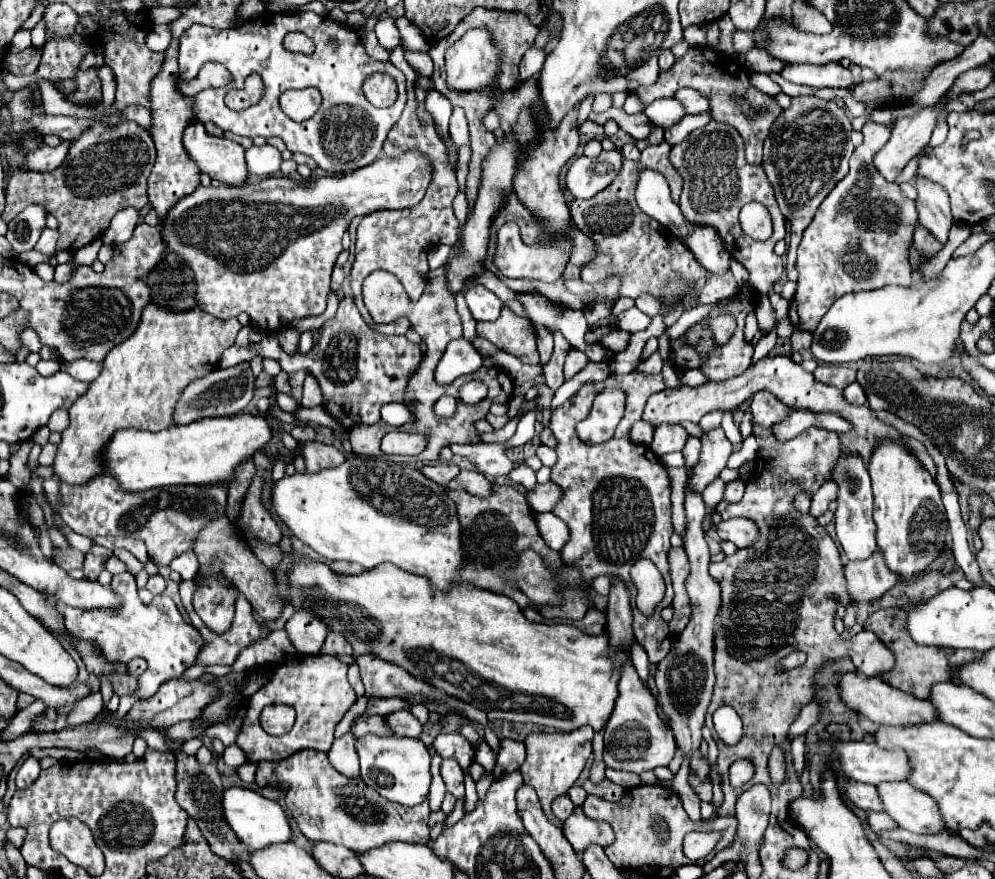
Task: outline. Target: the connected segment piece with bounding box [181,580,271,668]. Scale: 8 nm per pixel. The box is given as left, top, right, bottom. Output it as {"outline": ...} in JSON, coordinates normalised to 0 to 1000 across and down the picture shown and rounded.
{"outline":[[[186,660],[186,662],[182,662],[182,680],[184,680],[184,689],[186,689],[186,694],[188,694],[188,699],[190,699],[190,703],[192,703],[192,710],[200,717],[200,721],[206,726],[206,735],[202,735],[202,744],[198,744],[198,758],[214,758],[214,755],[224,755],[224,758],[234,758],[236,755],[236,751],[238,751],[238,746],[242,744],[242,739],[246,739],[248,735],[252,735],[254,730],[258,730],[258,728],[264,728],[264,726],[268,726],[270,721],[272,721],[272,717],[270,714],[266,714],[266,712],[262,712],[258,705],[256,705],[256,701],[254,701],[254,692],[252,692],[252,687],[248,685],[248,680],[244,680],[244,676],[242,676],[242,671],[238,671],[238,669],[234,669],[232,667],[232,671],[238,676],[238,683],[236,683],[236,705],[234,705],[234,712],[224,721],[224,724],[218,724],[218,721],[214,721],[210,714],[206,714],[206,710],[200,705],[200,701],[196,699],[196,694],[194,694],[194,689],[192,689],[192,680],[194,680],[194,676],[196,676],[196,662],[194,660]]]}

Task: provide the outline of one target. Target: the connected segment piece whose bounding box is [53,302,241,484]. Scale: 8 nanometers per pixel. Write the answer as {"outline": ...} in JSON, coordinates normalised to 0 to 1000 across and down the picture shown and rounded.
{"outline":[[[150,344],[150,348],[146,348],[142,366],[138,371],[138,375],[126,387],[122,389],[122,394],[110,398],[110,403],[104,410],[104,421],[99,425],[97,432],[93,432],[89,437],[89,444],[69,464],[69,473],[71,473],[71,482],[61,491],[61,505],[55,519],[55,528],[53,535],[57,539],[57,544],[61,544],[63,548],[69,551],[83,551],[87,546],[93,544],[93,539],[102,539],[102,526],[99,526],[99,514],[104,512],[106,503],[110,503],[110,498],[114,496],[116,489],[122,487],[140,487],[140,489],[152,489],[152,491],[160,491],[166,489],[170,485],[174,485],[172,471],[174,471],[174,462],[180,455],[182,444],[198,432],[204,430],[206,425],[210,425],[212,421],[218,419],[222,403],[236,391],[238,378],[242,375],[242,369],[238,362],[230,362],[230,364],[218,364],[206,355],[202,355],[200,350],[194,353],[166,353],[162,348],[158,348],[156,344]]]}

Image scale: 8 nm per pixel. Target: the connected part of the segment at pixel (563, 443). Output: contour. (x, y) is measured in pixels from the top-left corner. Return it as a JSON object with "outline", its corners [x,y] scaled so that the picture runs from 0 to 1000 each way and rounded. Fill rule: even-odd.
{"outline":[[[630,425],[630,428],[614,428],[602,437],[588,437],[574,455],[570,455],[566,462],[554,469],[552,487],[556,489],[560,498],[560,528],[554,532],[554,546],[566,557],[564,571],[556,578],[556,585],[562,587],[572,598],[572,617],[564,626],[564,635],[568,644],[576,644],[584,651],[584,658],[588,667],[584,671],[590,671],[594,667],[596,658],[602,653],[622,656],[632,671],[634,678],[634,692],[636,699],[636,714],[640,730],[648,737],[652,744],[652,753],[660,755],[664,749],[670,746],[674,737],[674,726],[668,712],[668,705],[663,696],[669,689],[673,689],[677,679],[675,662],[670,644],[670,628],[674,623],[674,544],[670,539],[670,532],[660,523],[656,514],[652,514],[650,507],[642,505],[638,507],[632,501],[634,485],[646,473],[646,462],[650,453],[656,446],[666,444],[666,430],[664,428],[648,428],[648,425]],[[606,441],[624,441],[630,451],[628,460],[628,473],[624,476],[618,496],[604,505],[590,505],[586,503],[578,485],[586,480],[592,473],[592,466],[596,462],[596,453]],[[650,635],[654,637],[669,663],[669,676],[659,689],[654,701],[648,701],[640,694],[638,680],[640,673],[634,662],[633,646],[638,637]]]}

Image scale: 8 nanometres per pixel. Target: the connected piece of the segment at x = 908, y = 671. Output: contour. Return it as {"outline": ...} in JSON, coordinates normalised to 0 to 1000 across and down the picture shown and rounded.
{"outline":[[[891,692],[891,694],[881,694],[877,696],[869,712],[869,717],[875,717],[881,721],[881,726],[899,744],[899,758],[895,765],[887,765],[885,771],[895,778],[897,783],[904,783],[912,790],[918,790],[920,794],[932,794],[934,792],[934,783],[940,776],[950,776],[950,774],[958,774],[964,778],[964,774],[960,771],[960,762],[968,755],[974,753],[974,749],[978,751],[984,742],[978,739],[958,739],[958,737],[944,737],[944,735],[924,735],[920,733],[914,721],[910,719],[910,694],[908,692]]]}

